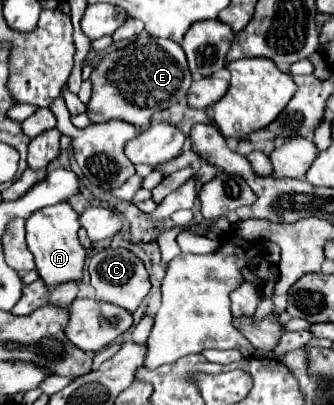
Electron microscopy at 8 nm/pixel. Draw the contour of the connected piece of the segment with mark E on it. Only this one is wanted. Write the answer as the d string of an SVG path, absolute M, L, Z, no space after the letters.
M142 32L130 42L114 46L112 52L106 52L94 66L90 82L92 98L86 114L92 124L116 118L134 124L136 128L146 128L156 112L178 104L186 96L192 76L180 44Z

